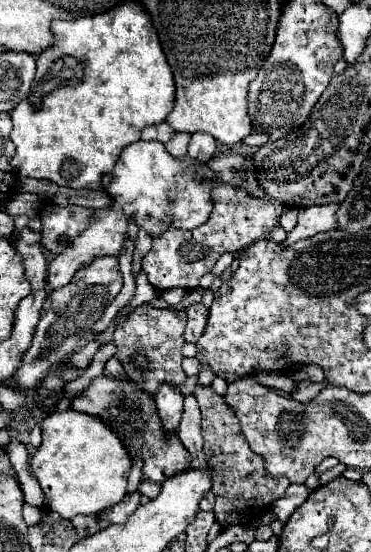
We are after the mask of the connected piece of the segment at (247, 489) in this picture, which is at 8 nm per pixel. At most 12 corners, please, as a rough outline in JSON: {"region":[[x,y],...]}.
{"region":[[195,386],[217,524],[249,522],[289,480],[269,476],[233,410]]}

